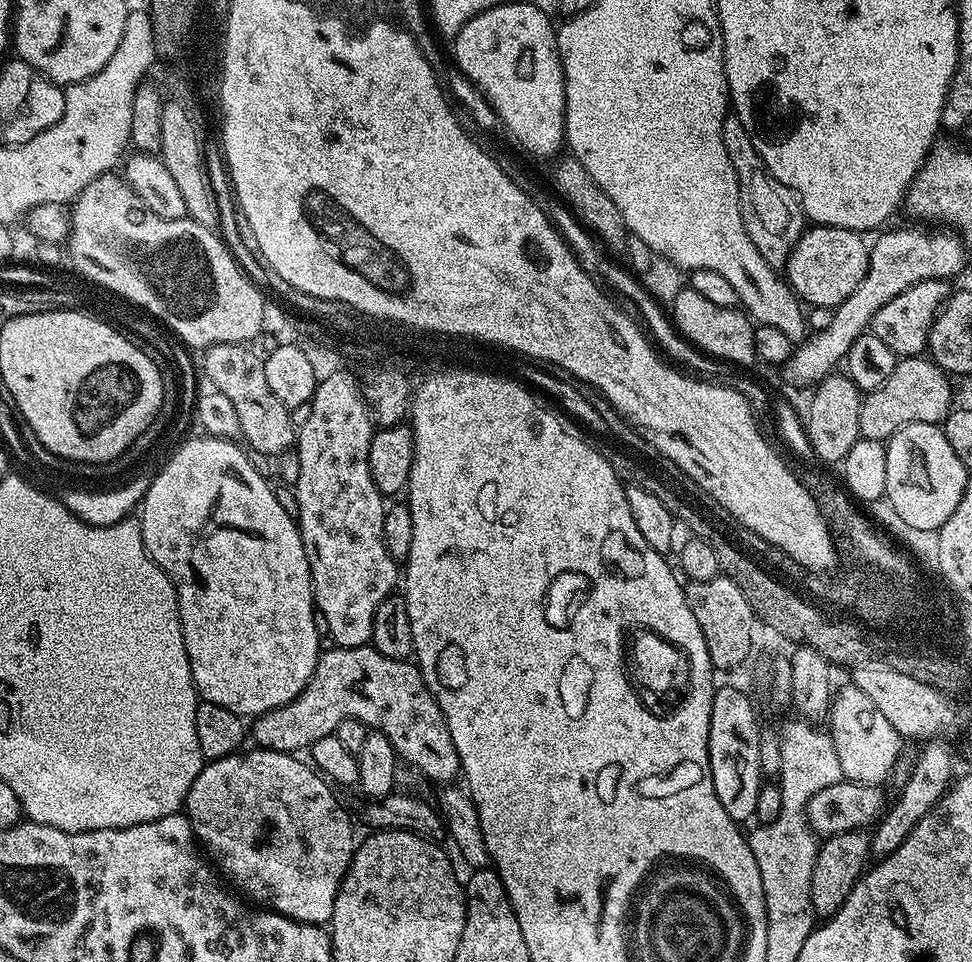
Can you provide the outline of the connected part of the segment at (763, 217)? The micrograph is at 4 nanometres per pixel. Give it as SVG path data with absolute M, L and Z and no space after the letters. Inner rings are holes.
M734 114L724 117L722 142L726 146L726 154L730 154L730 162L738 178L740 209L746 234L750 234L750 242L758 246L758 254L766 258L768 265L777 270L783 269L792 248L806 231L804 209L800 207L799 199L789 193L787 186L768 173L746 126Z

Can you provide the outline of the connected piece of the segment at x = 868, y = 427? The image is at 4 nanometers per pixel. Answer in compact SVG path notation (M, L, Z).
M923 355L897 359L894 374L890 374L878 390L867 393L861 399L858 414L861 437L886 442L899 428L911 424L940 424L954 407L951 382L949 373Z

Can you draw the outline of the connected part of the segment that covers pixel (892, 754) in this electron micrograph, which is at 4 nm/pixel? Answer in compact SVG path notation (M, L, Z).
M847 686L835 693L830 704L830 719L832 725L830 731L834 750L838 750L838 762L842 762L842 774L844 779L853 780L859 784L879 785L880 780L887 781L892 775L892 767L897 760L901 759L900 744L902 738L890 722L886 722L886 717L862 690L855 686Z

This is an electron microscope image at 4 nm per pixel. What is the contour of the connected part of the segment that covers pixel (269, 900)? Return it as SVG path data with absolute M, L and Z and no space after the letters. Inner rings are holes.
M240 750L235 756L209 760L194 778L183 806L192 835L208 847L207 855L216 859L215 867L240 884L249 901L303 924L327 925L340 880L352 861L352 820L336 801L329 781L305 761L304 765L287 752L251 751Z

